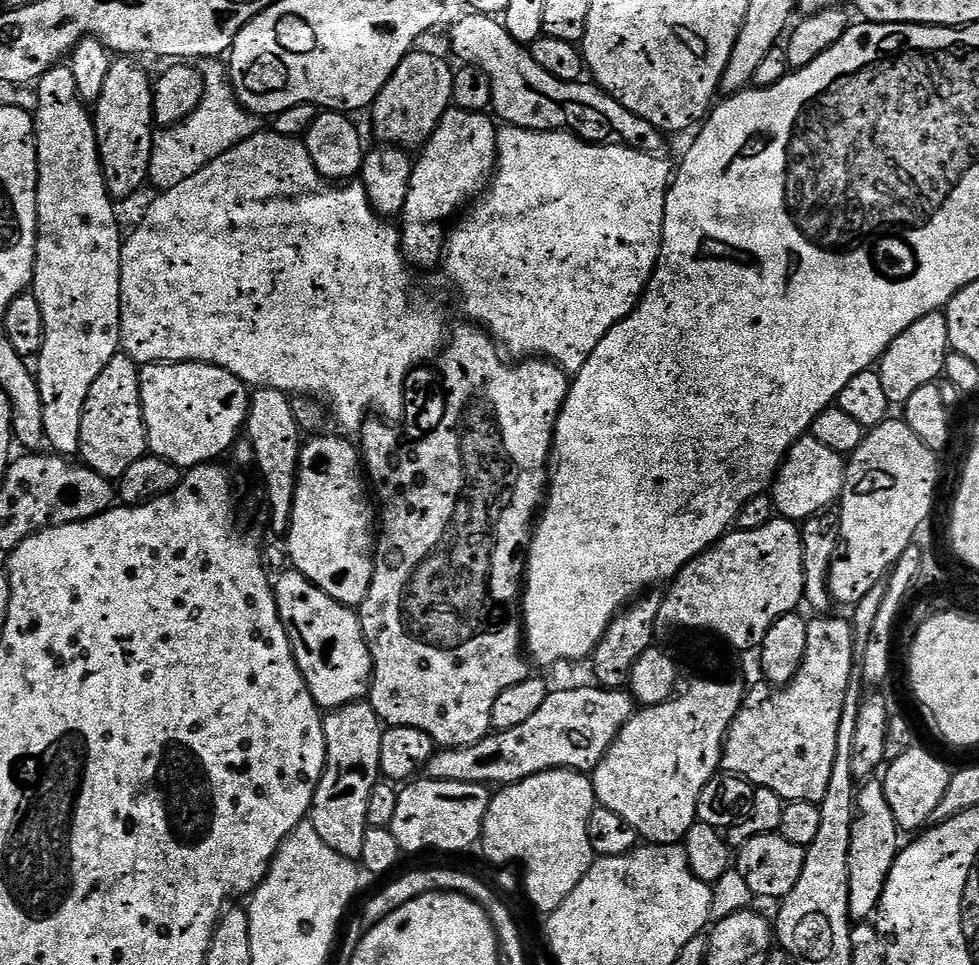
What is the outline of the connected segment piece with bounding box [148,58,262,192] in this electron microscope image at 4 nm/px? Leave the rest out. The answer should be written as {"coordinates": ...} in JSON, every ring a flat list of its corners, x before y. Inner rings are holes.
{"coordinates":[[208,58,199,65,204,93,200,95,198,106,179,124,161,127,153,135,148,184,160,192,178,186,178,182,186,182,186,178,198,174,202,166,261,131,261,117,240,104,230,83,229,69,220,63,219,59]]}

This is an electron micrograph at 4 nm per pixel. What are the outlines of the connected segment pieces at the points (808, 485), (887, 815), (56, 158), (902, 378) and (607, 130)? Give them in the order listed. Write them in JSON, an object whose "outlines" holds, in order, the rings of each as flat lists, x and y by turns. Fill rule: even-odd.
{"outlines":[[[805,434,789,448,780,462,776,477,770,485,770,495,777,513,783,519,803,522,812,516,819,516,839,501,844,489,844,469,846,460,843,455,830,446,822,446,810,434]],[[872,778,859,785,855,793,855,811,849,844,849,914,856,922,868,922,875,917,880,907,882,890,886,878,896,861,896,853,901,847,901,833,896,827,896,819,886,802,884,785]],[[66,66,51,68,40,77,36,88,36,108,34,107,34,123,36,125,36,261,34,274,30,285,31,295,38,302,38,310,42,310,42,326,44,327,44,341,34,364,34,375,38,382,38,390,42,394,42,426,47,447,53,453,65,458,76,458,80,455,80,430,82,424,82,410,86,406,86,398,90,394,90,386,102,370,121,351,120,347,120,259,122,258,122,232,116,221,116,208,111,196,104,185,104,175,100,166,100,155,96,146,96,125,89,105,80,99,78,86,74,86,74,74]],[[943,311,931,312,914,322,890,346,878,361,882,387,886,389,889,405,902,406,921,386,937,383,943,377,944,363,950,351,948,318]],[[469,11,452,28,448,44,454,55,464,66,481,68,490,78,492,91,491,111,504,119,505,125,525,128,535,132,571,132,573,136,589,142,604,142,615,138,630,148,653,154,661,151,666,140,665,133,659,132,646,118,638,118,622,102,595,83,577,82,567,84,554,74,546,74,538,62,534,62,531,51,520,44,504,29,495,15]]]}

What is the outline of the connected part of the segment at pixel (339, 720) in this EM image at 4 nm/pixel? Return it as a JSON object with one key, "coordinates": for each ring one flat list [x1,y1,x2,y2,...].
{"coordinates":[[368,702,331,709,323,721,326,766,312,799,310,822,330,850,356,862,362,854,362,838,366,838,369,827,366,802,370,802,370,790,381,779,378,753,382,751,385,725]]}

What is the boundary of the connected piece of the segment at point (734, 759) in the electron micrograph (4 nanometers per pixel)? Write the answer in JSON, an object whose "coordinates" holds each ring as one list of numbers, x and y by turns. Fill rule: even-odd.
{"coordinates":[[820,614,808,620,806,654,788,683,773,686,759,682,745,691,742,706,724,739,723,771,730,776,740,776,756,788,770,790,785,802,801,800,821,804,826,796,831,770,834,769,838,726,854,664,854,634,851,623,845,617,843,620,840,616,832,615]]}

